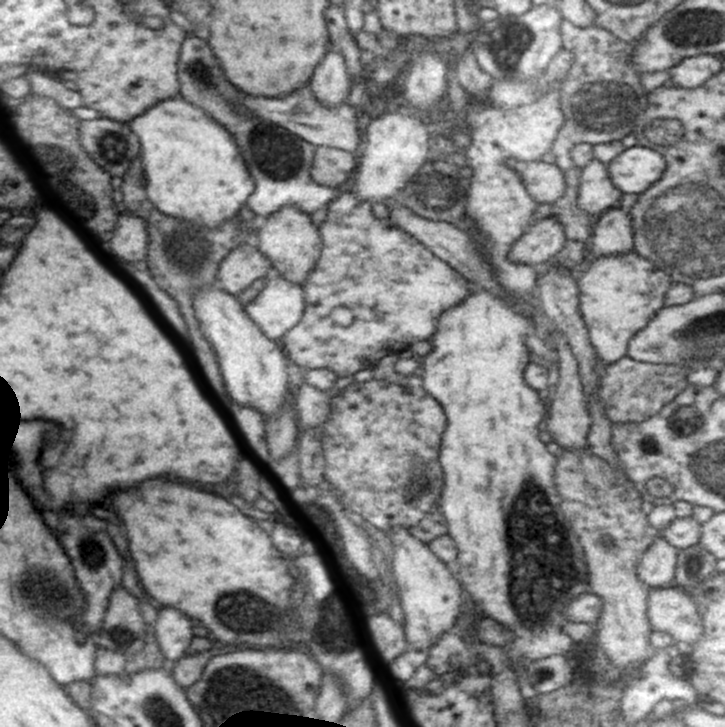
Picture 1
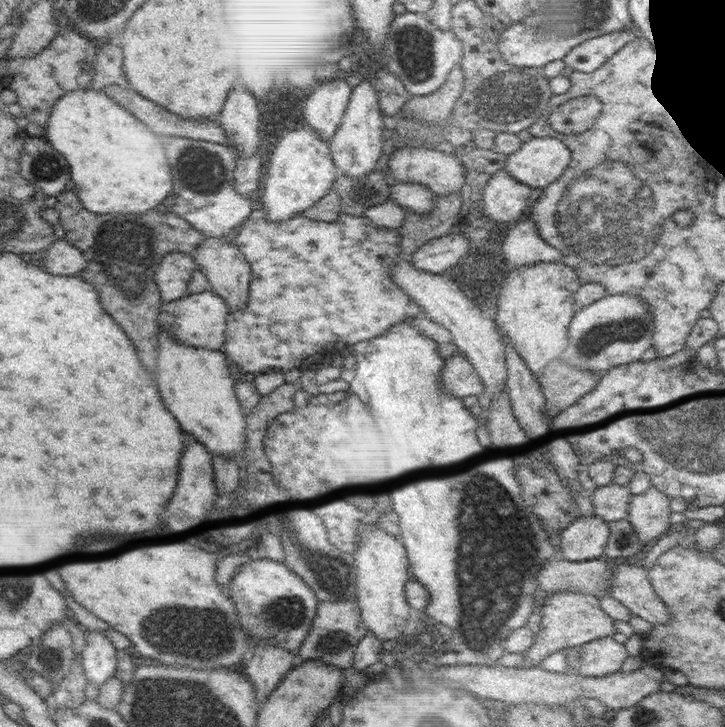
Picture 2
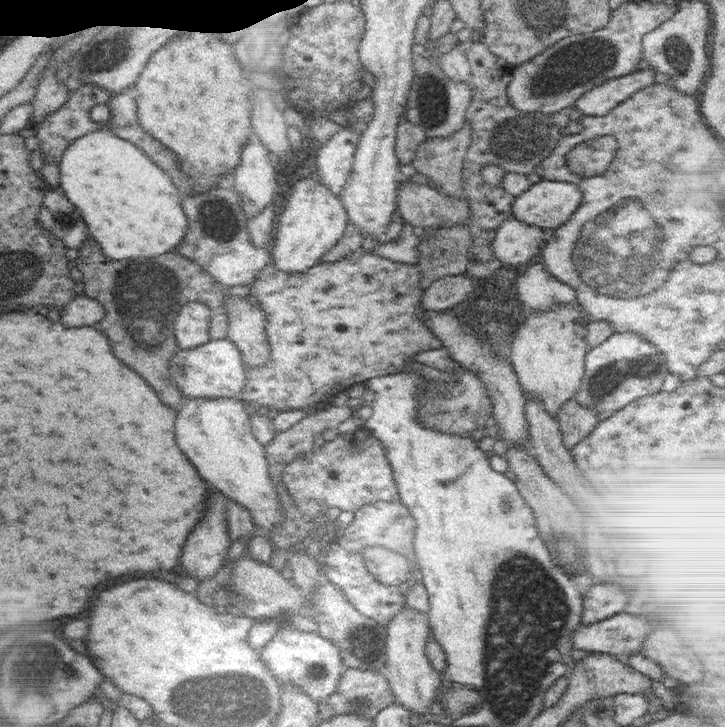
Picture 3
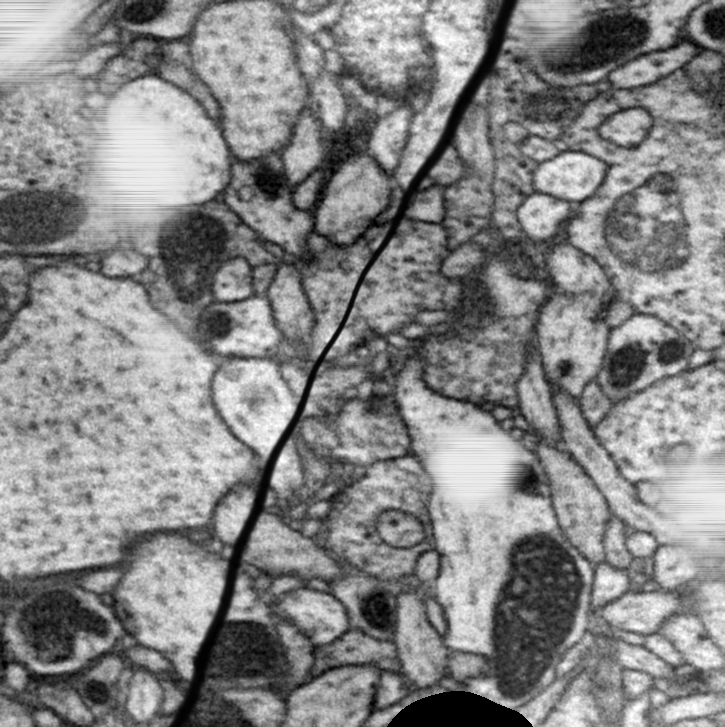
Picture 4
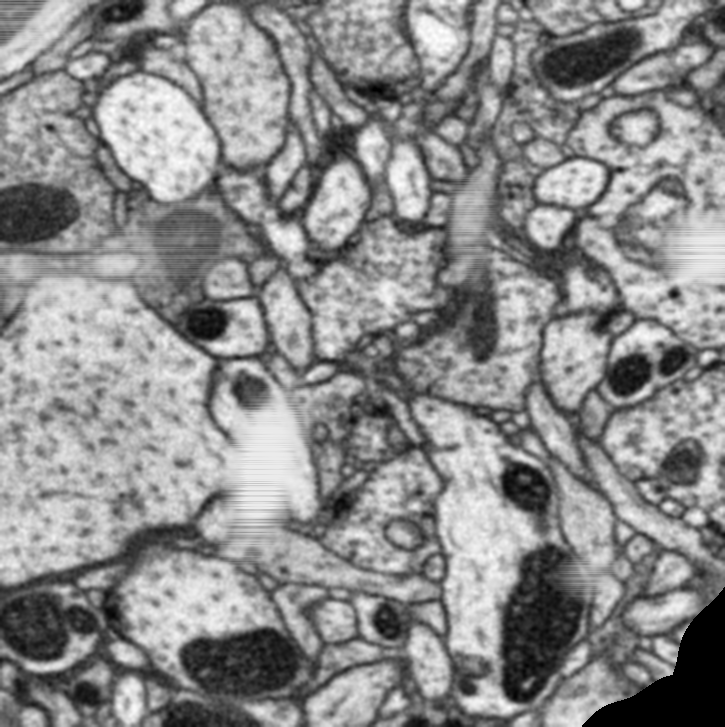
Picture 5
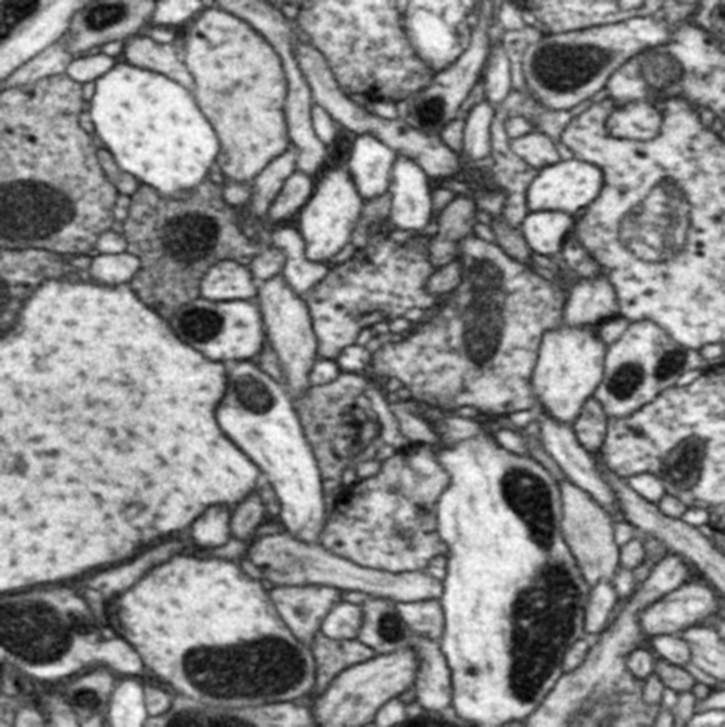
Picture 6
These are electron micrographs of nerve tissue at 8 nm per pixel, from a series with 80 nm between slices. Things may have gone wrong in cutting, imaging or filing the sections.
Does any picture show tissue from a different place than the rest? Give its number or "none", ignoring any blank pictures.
none

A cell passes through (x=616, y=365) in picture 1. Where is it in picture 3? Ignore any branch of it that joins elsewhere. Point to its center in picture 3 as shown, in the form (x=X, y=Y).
(x=576, y=422)

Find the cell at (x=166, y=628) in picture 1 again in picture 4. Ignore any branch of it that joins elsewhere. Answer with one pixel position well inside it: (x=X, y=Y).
(x=145, y=698)

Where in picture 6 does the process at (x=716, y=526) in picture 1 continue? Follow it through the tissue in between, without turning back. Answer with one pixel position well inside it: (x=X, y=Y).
(x=594, y=726)

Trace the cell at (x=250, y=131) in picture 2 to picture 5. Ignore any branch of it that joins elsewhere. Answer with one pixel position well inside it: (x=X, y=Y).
(x=281, y=170)

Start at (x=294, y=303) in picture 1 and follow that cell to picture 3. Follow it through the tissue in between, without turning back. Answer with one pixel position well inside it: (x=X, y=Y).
(x=215, y=370)

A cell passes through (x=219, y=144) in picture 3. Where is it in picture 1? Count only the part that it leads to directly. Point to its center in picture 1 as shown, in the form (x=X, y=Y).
(x=268, y=25)

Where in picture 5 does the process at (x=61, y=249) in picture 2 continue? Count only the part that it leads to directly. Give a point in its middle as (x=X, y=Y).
(x=109, y=266)

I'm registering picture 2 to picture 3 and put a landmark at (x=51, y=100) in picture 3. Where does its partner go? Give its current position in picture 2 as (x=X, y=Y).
(x=35, y=51)

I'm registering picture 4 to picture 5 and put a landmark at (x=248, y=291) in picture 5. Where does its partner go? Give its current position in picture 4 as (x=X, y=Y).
(x=254, y=294)

